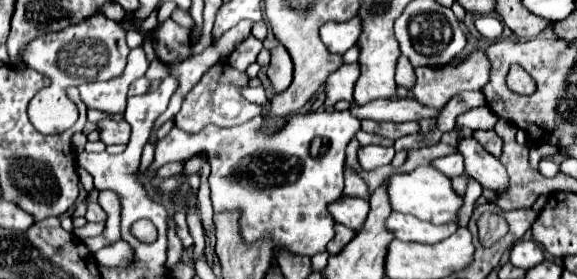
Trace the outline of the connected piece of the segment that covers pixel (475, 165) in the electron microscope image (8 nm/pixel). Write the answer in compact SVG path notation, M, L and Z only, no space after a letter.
M460 137L456 149L464 157L468 177L476 179L482 187L494 189L496 193L506 189L506 169L502 169L502 163L490 153L486 153L486 149L482 149L482 145L474 137Z

